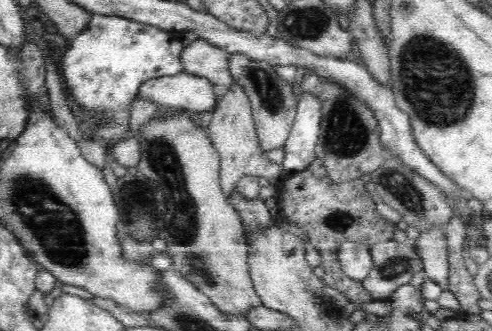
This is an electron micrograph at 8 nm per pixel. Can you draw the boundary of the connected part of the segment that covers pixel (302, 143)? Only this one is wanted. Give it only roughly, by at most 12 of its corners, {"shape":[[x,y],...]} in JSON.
{"shape":[[301,92],[282,167],[305,170],[318,157],[321,107]]}

